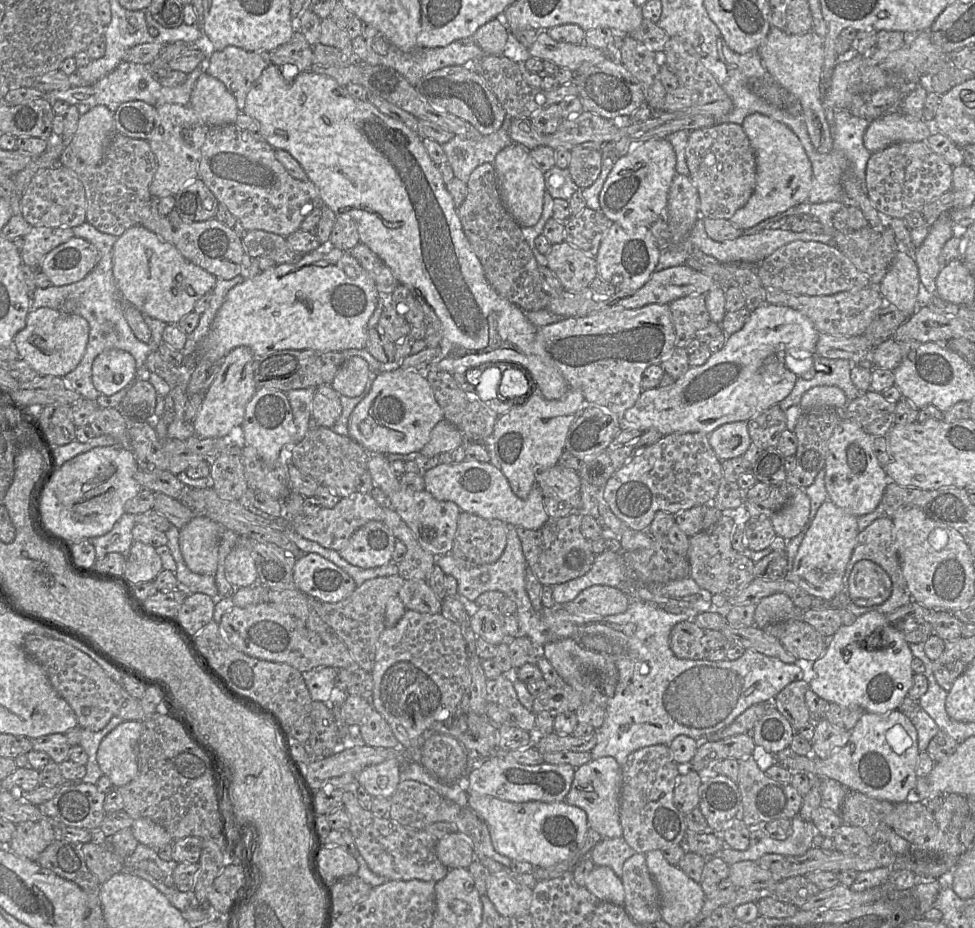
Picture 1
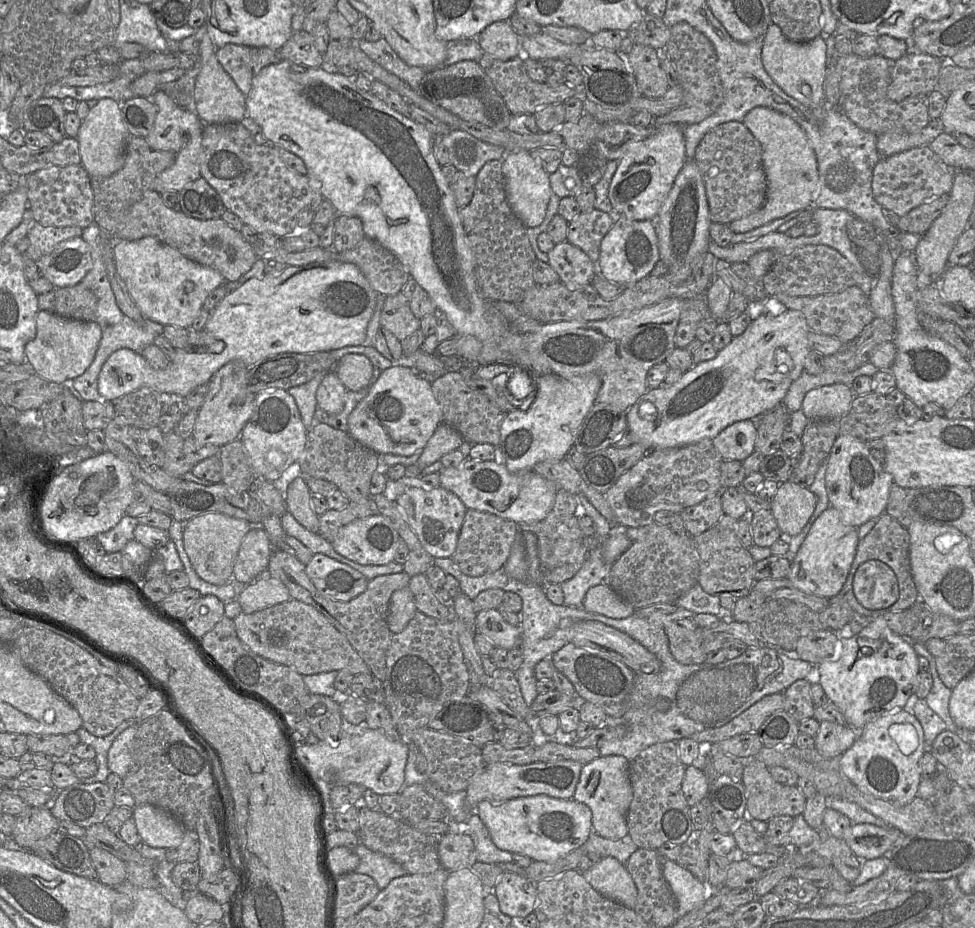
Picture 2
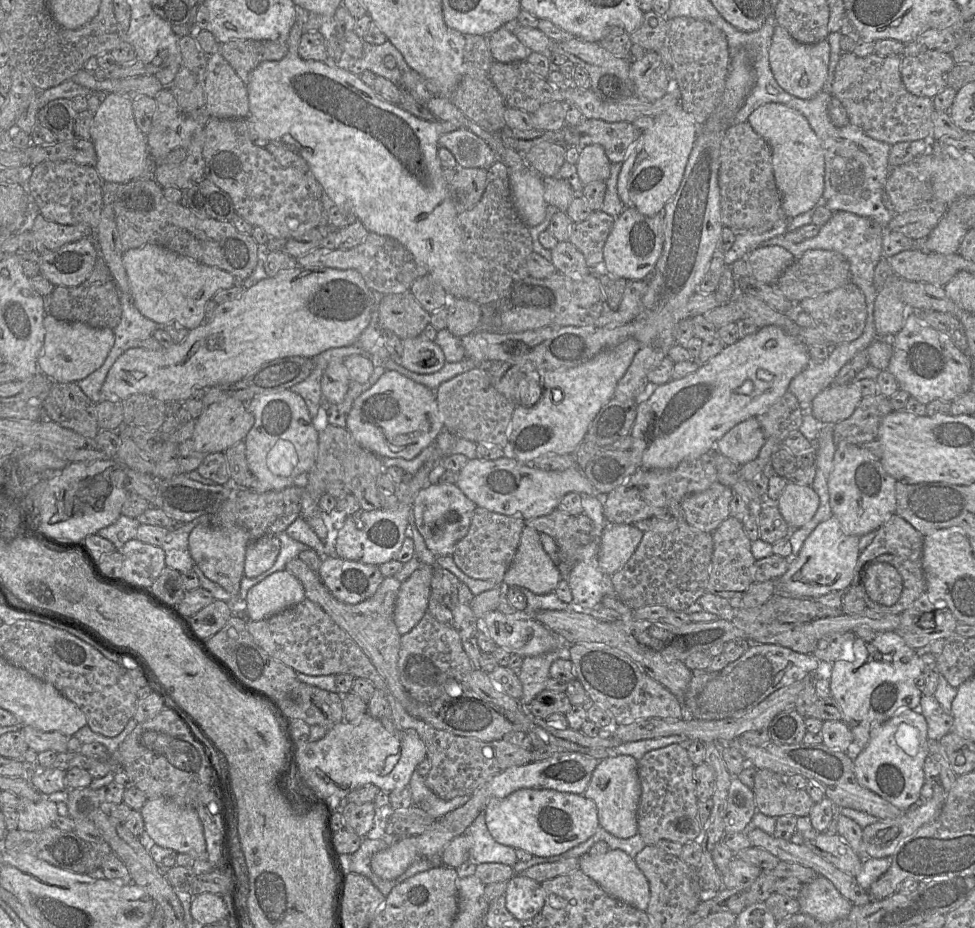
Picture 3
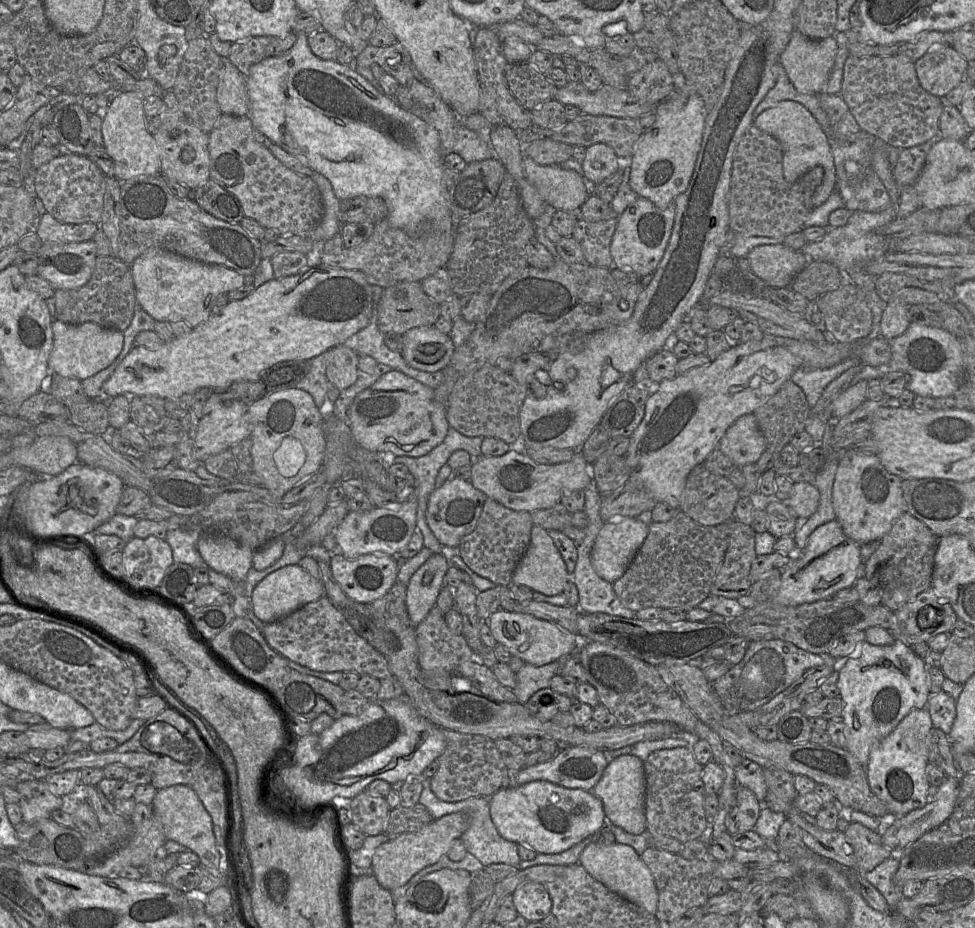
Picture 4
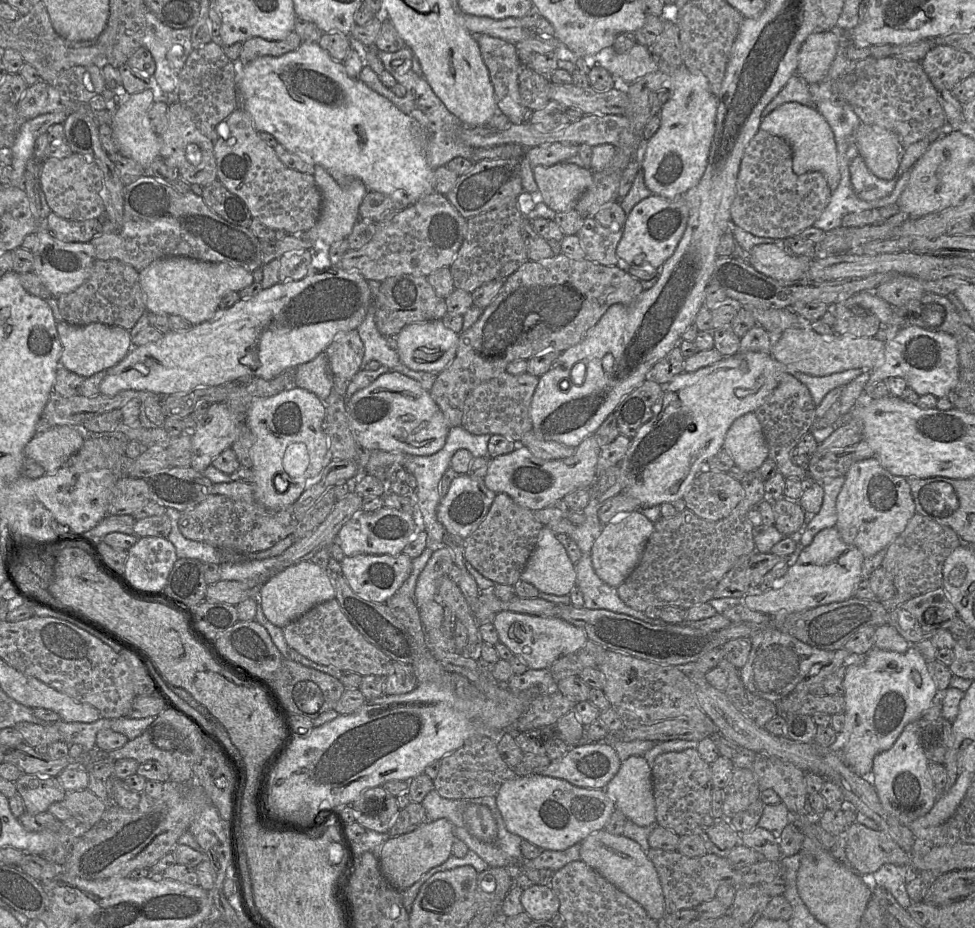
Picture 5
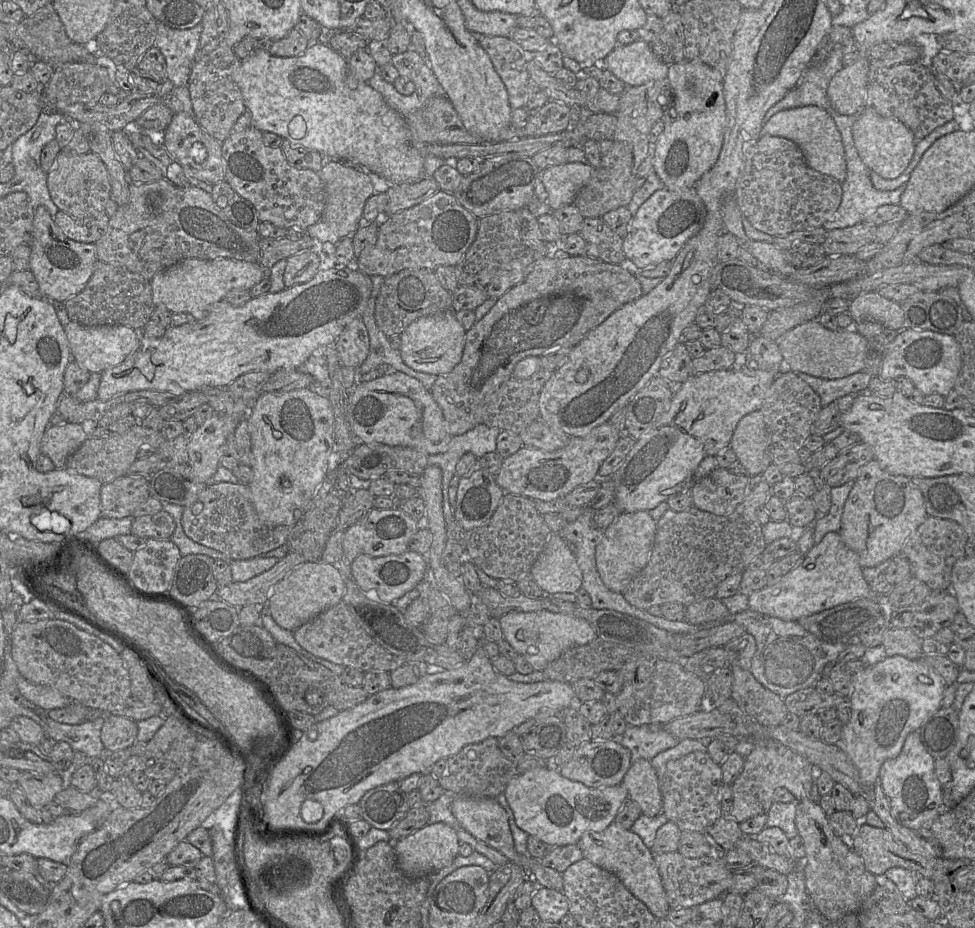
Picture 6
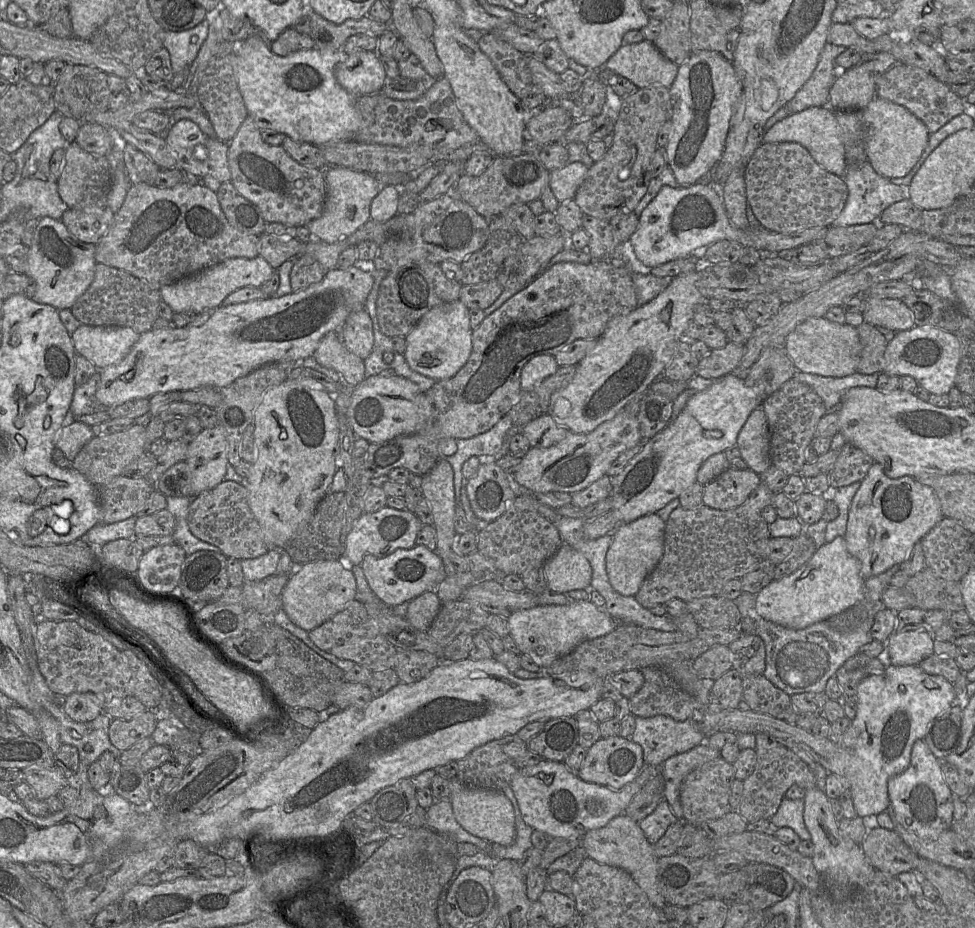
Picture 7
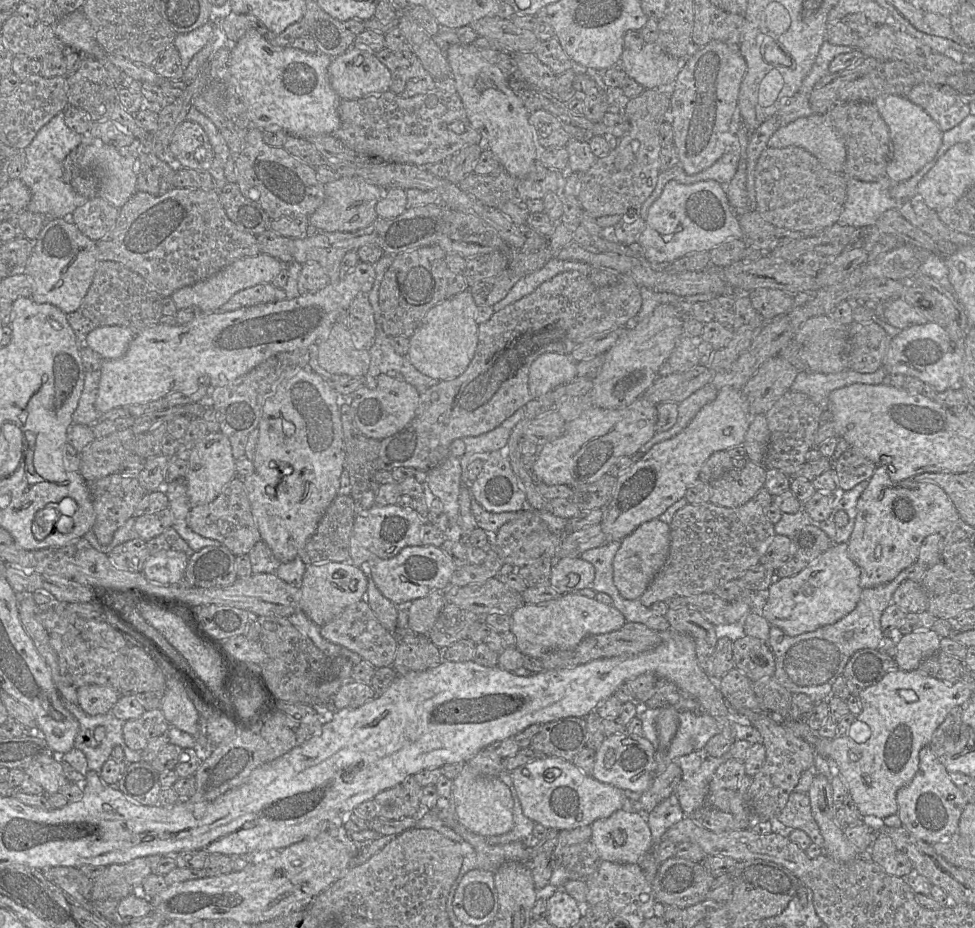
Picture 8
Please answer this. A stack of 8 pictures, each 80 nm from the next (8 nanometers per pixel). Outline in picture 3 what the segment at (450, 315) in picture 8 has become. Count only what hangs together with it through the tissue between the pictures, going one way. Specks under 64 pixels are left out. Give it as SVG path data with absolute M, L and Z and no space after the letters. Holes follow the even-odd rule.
M417 336L406 338L402 342L400 364L408 370L430 374L439 371L446 363L443 350L434 340Z

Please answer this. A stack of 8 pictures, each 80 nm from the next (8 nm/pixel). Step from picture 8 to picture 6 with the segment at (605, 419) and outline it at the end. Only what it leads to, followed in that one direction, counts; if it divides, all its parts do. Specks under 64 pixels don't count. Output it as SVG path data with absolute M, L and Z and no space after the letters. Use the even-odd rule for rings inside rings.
M605 422L584 436L571 437L568 444L552 452L522 446L513 455L504 458L495 476L496 484L505 492L529 499L550 501L565 497L576 487L598 478L602 462L613 452L622 433L609 422Z

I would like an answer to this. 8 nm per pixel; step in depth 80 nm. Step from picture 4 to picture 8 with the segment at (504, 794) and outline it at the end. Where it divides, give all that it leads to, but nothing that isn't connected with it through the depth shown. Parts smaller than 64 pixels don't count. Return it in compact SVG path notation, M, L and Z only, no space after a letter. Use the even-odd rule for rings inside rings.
M547 756L522 765L510 772L523 813L535 823L559 832L591 825L615 811L628 807L629 794L613 785L585 774L572 761ZM558 768L560 775L552 782L545 779L547 770Z

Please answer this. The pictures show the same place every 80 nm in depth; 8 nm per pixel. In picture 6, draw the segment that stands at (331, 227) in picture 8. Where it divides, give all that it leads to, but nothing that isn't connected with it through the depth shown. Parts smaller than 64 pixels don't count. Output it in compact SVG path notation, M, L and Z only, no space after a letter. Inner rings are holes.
M327 159L318 173L325 190L325 209L320 220L309 226L306 232L313 239L336 245L363 223L365 203L374 194L373 181L367 171L336 159Z

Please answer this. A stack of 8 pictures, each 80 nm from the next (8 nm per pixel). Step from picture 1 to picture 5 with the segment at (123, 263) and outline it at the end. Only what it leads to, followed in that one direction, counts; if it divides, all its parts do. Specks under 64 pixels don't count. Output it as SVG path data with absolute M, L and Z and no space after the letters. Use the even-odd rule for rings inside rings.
M170 256L154 260L139 271L140 285L148 312L165 315L180 315L193 325L205 322L213 317L223 296L228 292L239 292L254 282L252 272L225 262L205 262L182 256Z

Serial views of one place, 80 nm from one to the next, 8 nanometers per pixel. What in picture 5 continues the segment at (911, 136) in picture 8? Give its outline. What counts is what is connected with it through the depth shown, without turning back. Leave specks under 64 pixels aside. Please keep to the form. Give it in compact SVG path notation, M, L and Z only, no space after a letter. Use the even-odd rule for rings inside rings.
M861 123L857 132L859 155L878 178L892 180L900 167L904 148L897 134Z

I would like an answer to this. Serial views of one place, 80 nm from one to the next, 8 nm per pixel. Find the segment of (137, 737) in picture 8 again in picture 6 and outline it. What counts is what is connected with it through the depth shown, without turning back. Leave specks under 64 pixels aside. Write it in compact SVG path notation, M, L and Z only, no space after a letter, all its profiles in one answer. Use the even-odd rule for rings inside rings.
M106 714L101 729L101 741L108 752L131 747L137 741L137 722L118 715Z

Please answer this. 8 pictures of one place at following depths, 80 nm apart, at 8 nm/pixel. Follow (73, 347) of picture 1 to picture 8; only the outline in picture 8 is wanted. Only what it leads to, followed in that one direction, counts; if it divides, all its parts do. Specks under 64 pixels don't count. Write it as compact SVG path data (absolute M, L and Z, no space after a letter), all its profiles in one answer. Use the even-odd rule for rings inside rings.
M98 326L88 333L85 345L103 360L114 360L126 352L135 335L135 331L125 326Z

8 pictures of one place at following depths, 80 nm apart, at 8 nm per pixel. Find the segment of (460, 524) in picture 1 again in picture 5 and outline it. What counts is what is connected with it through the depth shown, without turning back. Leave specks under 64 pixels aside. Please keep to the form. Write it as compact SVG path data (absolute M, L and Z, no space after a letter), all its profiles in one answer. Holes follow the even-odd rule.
M496 494L484 520L478 528L464 539L464 558L485 578L495 584L514 585L520 580L521 573L533 552L543 525L534 517L533 512L517 504L510 496Z

